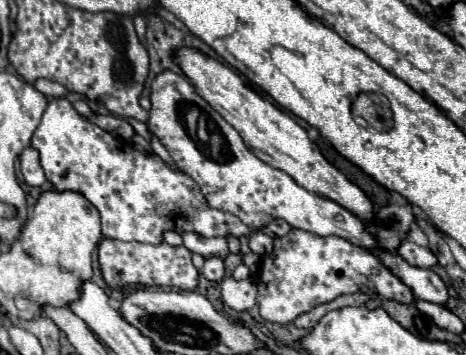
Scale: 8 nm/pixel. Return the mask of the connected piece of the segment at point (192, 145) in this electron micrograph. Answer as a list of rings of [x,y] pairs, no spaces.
[[[170,69],[158,73],[150,87],[150,101],[152,109],[146,123],[150,133],[162,141],[176,167],[188,173],[200,185],[210,207],[234,213],[250,229],[260,229],[272,219],[284,219],[294,229],[302,229],[320,237],[338,235],[348,239],[352,245],[376,255],[388,271],[392,271],[404,285],[412,289],[414,297],[436,305],[446,305],[448,289],[432,269],[412,267],[400,259],[400,255],[380,249],[376,237],[368,233],[366,225],[350,211],[330,199],[306,191],[284,171],[260,161],[244,145],[238,131],[196,93],[194,85],[184,75],[178,75]]]

